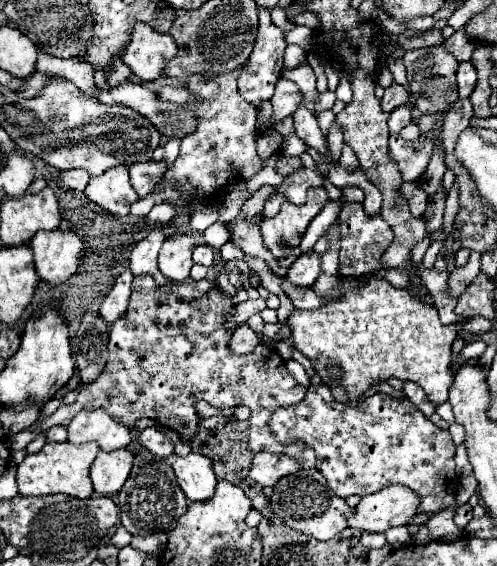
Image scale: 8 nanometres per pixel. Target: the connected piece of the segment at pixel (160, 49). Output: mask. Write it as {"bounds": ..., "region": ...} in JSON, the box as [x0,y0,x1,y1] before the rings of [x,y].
{"bounds":[122,24,178,80],"region":[[[136,24],[130,42],[122,52],[122,62],[140,80],[154,80],[176,52],[178,48],[170,34],[160,34],[154,28],[148,28],[148,24]]]}

